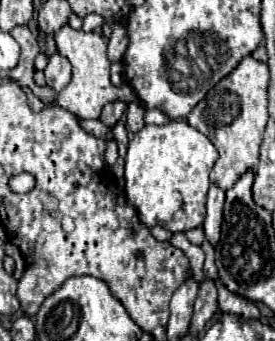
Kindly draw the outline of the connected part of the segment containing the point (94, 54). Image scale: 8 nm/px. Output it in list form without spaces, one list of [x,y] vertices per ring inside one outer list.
[[[62,26],[54,34],[54,40],[56,40],[58,52],[62,56],[66,56],[72,64],[72,80],[60,92],[58,106],[66,108],[68,112],[76,114],[78,118],[98,118],[100,112],[102,112],[102,106],[108,102],[119,99],[130,104],[137,100],[135,93],[127,83],[123,83],[119,87],[112,86],[112,82],[110,82],[110,60],[106,56],[106,42],[104,42],[102,34],[98,34],[98,32],[88,32],[86,34],[82,30]]]

